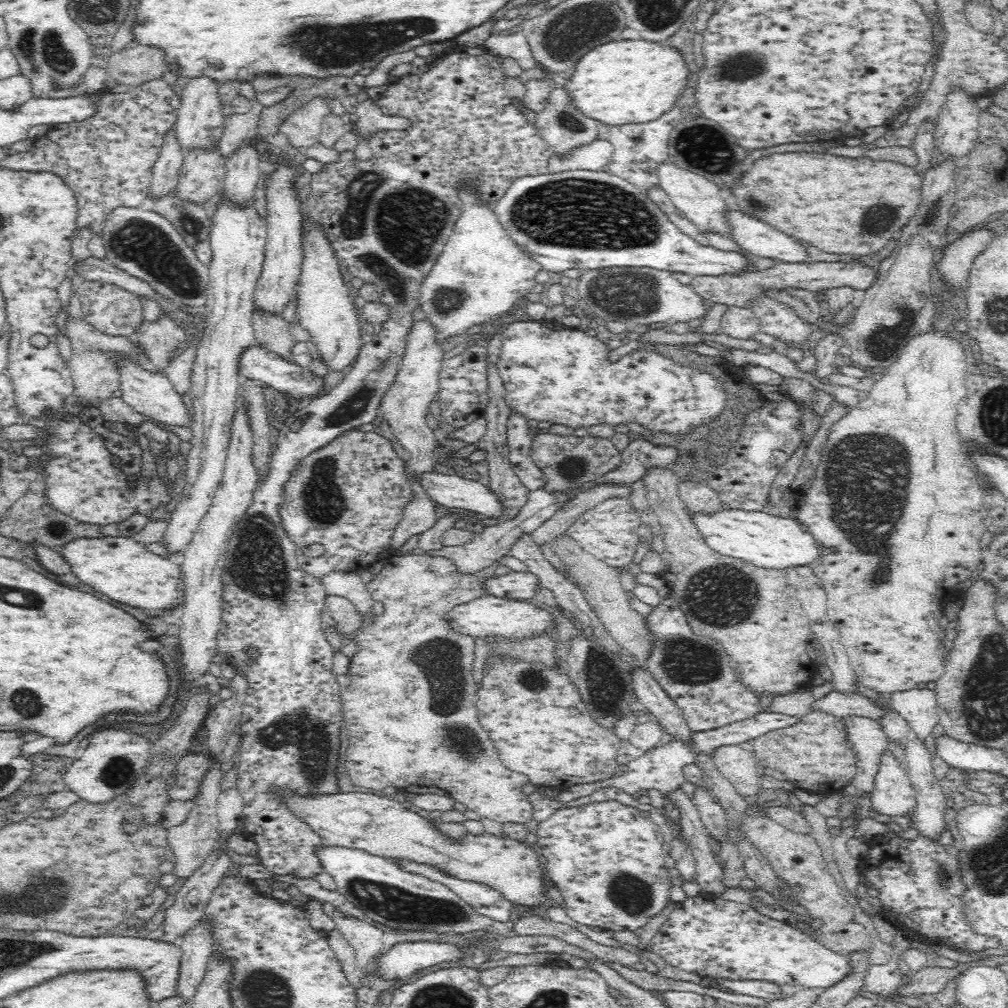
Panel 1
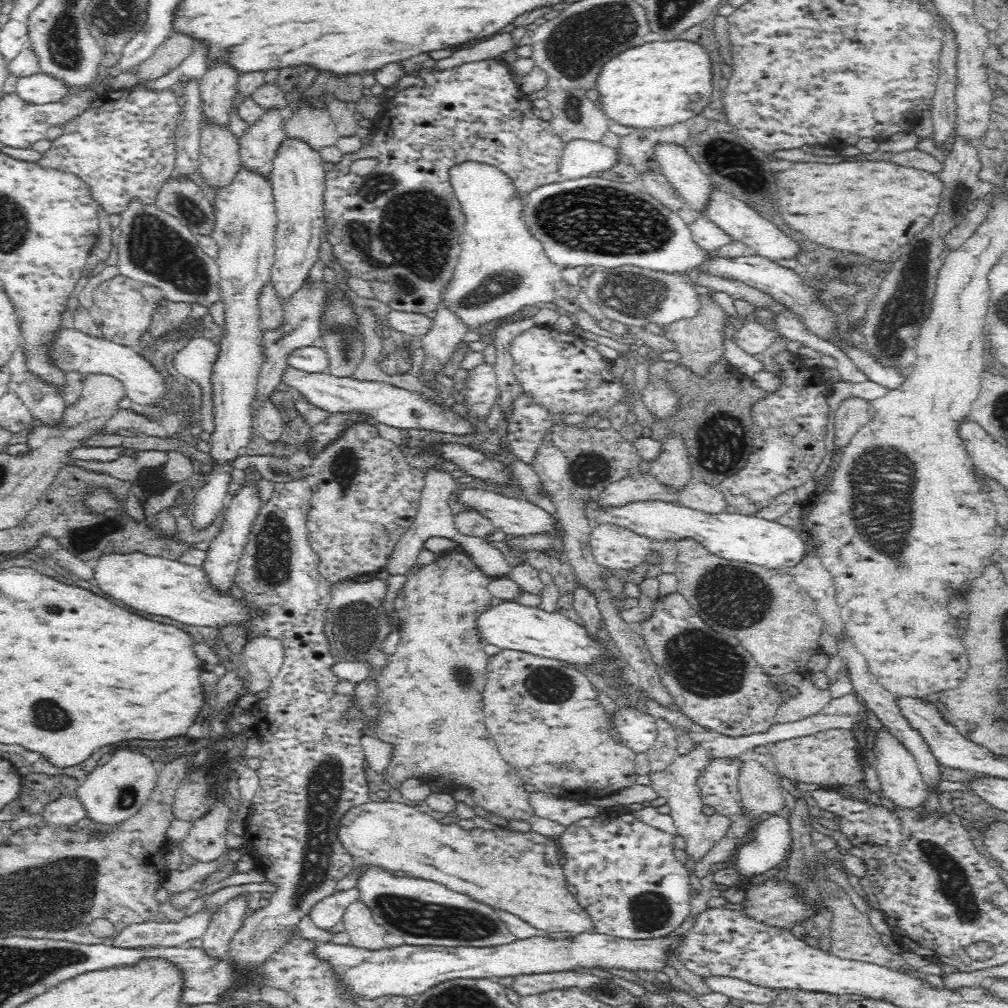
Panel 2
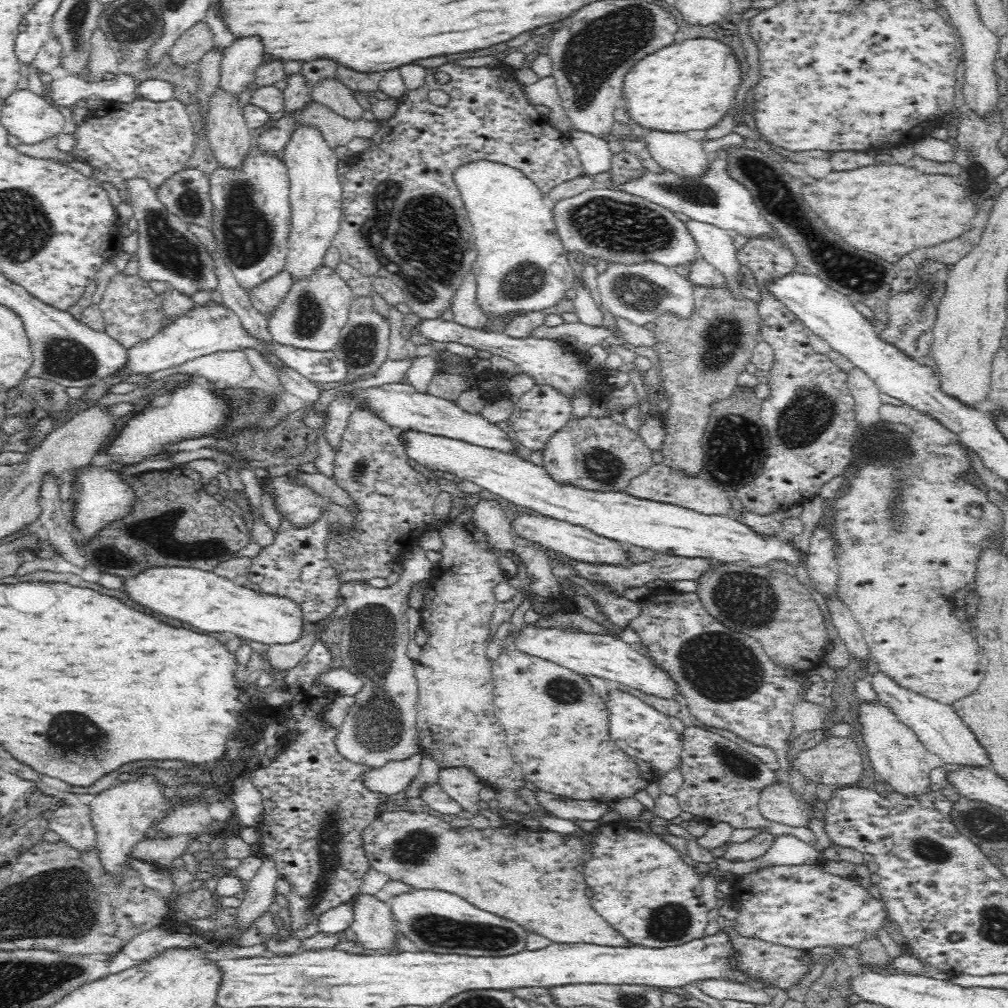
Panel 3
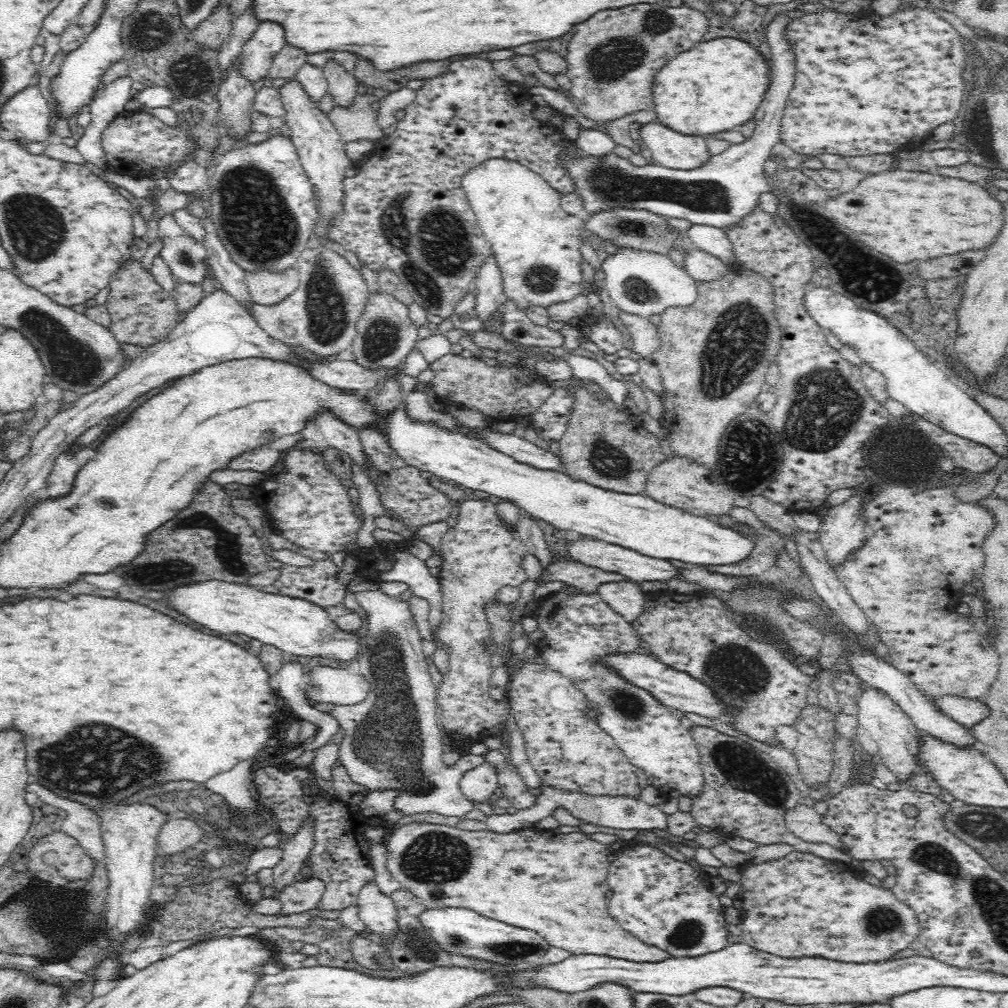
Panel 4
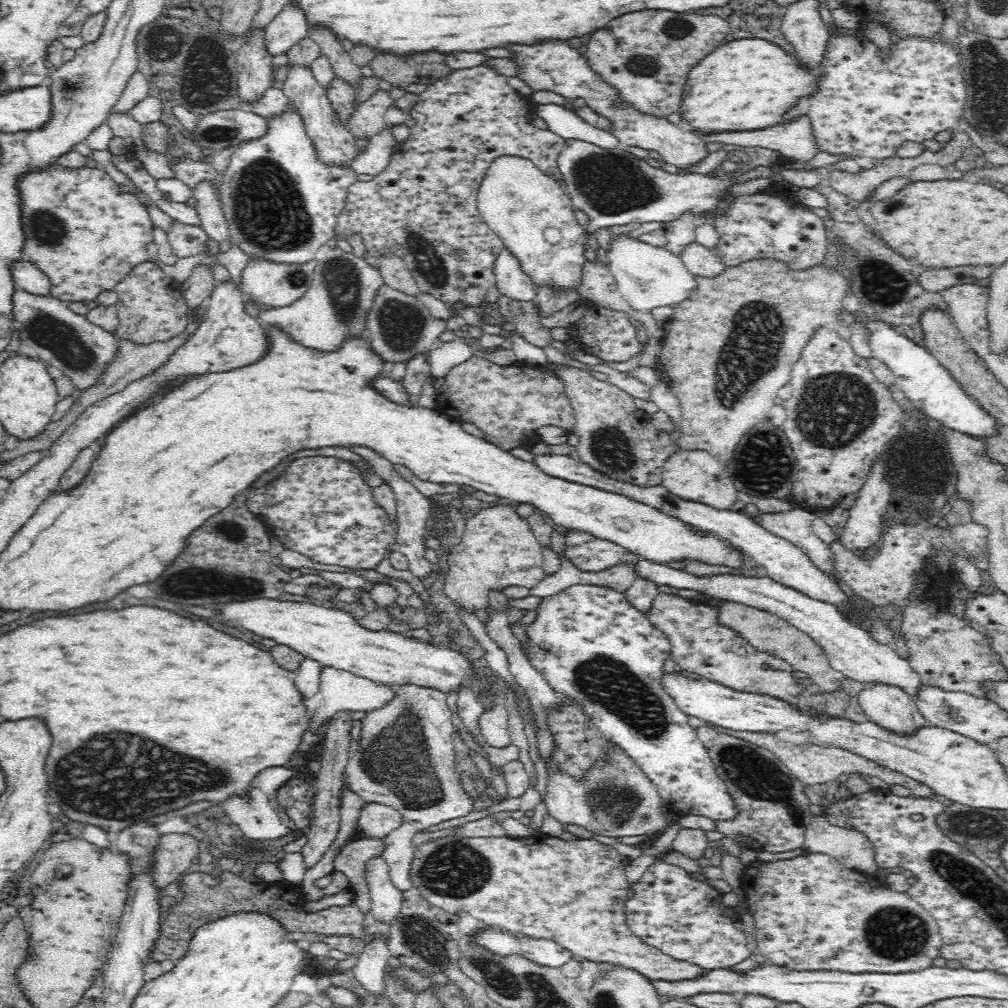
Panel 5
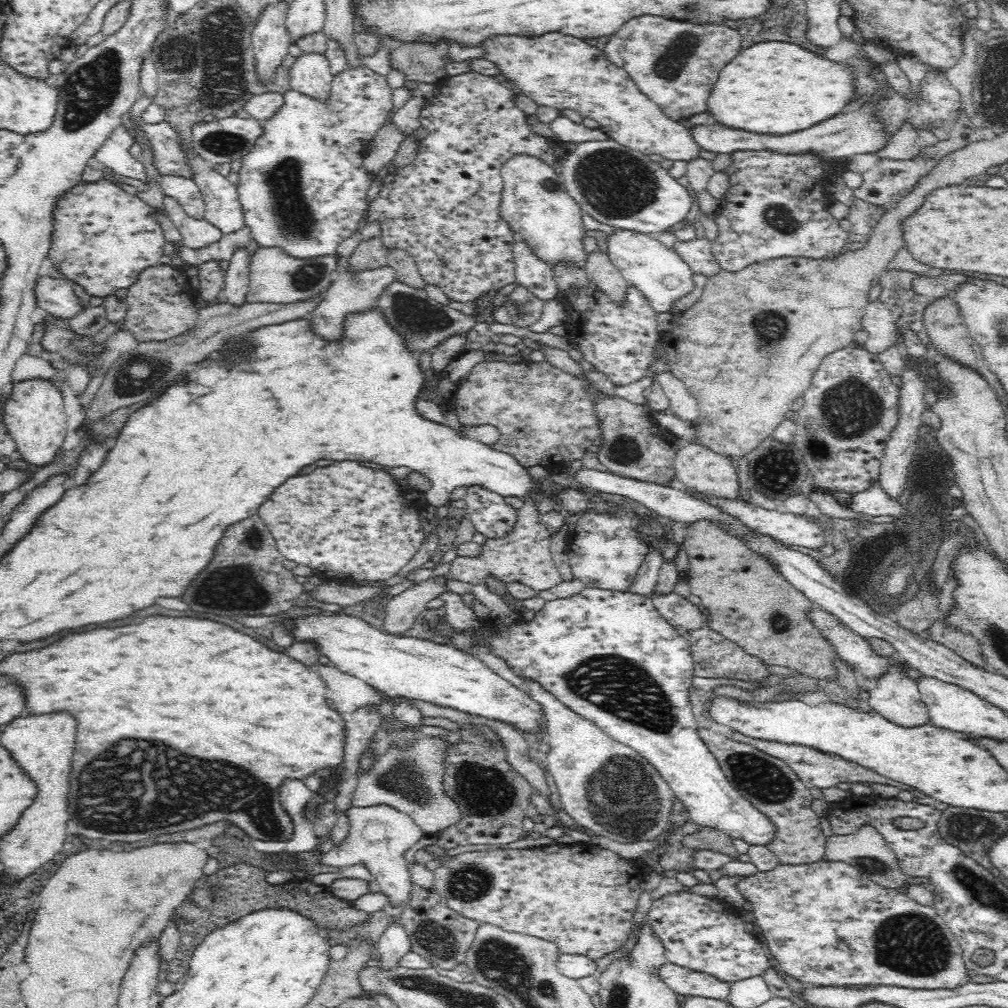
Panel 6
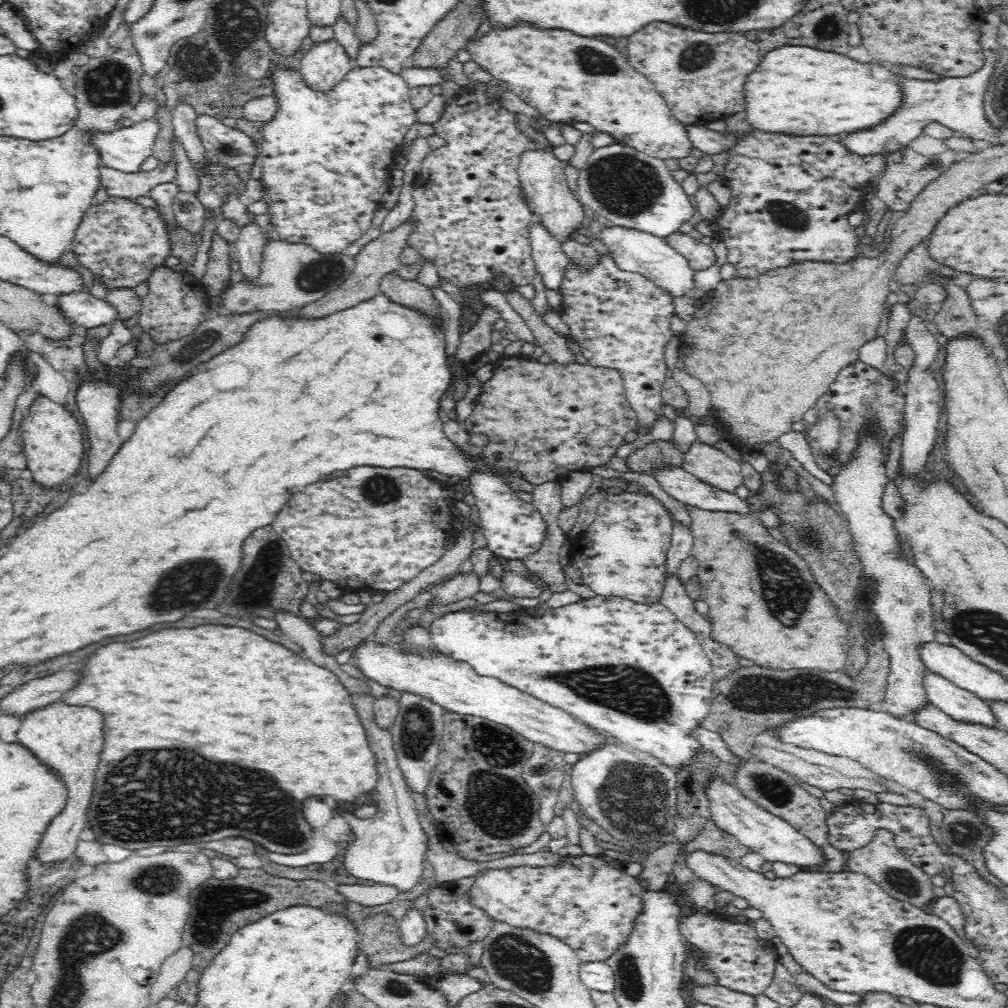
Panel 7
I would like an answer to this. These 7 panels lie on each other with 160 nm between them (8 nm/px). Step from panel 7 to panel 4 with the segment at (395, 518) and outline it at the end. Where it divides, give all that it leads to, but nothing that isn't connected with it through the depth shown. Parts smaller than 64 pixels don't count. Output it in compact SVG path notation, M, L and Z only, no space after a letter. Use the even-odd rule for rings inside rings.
M296 448L285 452L284 465L286 472L255 485L254 500L271 527L300 550L306 548L329 555L338 550L356 552L358 530L364 519L354 514L356 504L341 485L340 478L328 470L322 455Z

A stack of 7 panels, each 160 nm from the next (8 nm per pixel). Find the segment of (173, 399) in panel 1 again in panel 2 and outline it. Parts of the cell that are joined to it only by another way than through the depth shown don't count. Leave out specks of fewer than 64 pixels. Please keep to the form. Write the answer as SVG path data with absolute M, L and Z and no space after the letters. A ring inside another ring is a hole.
M74 329L60 330L57 341L52 346L51 354L54 363L64 372L104 373L116 377L123 382L125 394L134 404L142 406L159 406L169 399L166 382L162 380L160 372L141 355L132 351L130 347L112 343L105 339L90 337Z

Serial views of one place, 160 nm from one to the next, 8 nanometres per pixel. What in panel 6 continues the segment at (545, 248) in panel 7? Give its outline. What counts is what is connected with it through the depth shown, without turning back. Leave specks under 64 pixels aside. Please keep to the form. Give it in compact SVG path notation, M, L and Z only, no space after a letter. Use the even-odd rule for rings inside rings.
M516 240L511 249L518 287L544 302L556 299L558 291L554 281L554 266L538 260L520 240Z

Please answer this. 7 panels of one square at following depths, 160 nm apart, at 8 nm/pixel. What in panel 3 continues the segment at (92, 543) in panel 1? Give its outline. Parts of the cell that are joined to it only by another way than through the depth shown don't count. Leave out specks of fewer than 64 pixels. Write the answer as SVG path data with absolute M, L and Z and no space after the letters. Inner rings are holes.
M150 566L134 576L122 577L122 592L136 604L176 618L204 632L232 632L250 641L287 643L304 638L299 624L299 608L287 598L248 590L212 570L179 566Z

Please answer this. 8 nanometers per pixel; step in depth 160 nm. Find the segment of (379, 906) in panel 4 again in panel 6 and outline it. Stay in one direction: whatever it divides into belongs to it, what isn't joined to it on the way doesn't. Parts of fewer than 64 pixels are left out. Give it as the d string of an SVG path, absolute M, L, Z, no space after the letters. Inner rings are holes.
M380 805L375 808L350 808L346 813L350 828L345 839L332 850L322 852L318 856L318 862L335 867L364 863L374 875L380 888L379 892L386 896L388 904L390 906L405 905L409 902L413 884L407 875L407 861L404 854L425 835L420 832L420 828L405 812L387 805Z

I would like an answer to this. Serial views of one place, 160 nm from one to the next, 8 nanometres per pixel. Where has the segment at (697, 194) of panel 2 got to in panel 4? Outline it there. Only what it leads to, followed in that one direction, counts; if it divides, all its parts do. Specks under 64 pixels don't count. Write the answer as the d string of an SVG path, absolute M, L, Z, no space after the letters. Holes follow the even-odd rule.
M656 122L642 125L639 132L656 165L692 170L704 166L711 157L705 136L680 134Z

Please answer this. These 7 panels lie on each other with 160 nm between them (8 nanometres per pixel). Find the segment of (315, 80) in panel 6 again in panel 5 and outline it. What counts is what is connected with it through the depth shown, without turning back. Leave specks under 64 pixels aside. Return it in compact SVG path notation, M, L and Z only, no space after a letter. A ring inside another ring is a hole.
M289 66L287 70L288 78L284 80L283 93L289 100L289 106L295 110L295 114L301 118L303 131L307 138L312 142L315 158L323 164L323 166L351 166L351 160L356 154L356 138L342 124L342 120L338 118L338 114L334 111L326 90L322 89L314 77L308 66Z

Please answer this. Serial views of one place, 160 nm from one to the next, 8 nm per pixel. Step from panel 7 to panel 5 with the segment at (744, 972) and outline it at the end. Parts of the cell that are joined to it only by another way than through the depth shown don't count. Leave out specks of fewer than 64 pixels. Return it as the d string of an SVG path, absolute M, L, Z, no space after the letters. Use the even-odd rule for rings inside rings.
M657 859L628 887L631 895L623 902L625 923L646 944L702 969L749 962L746 937L733 926L739 911L726 907L722 894L706 880L698 880L684 868Z

